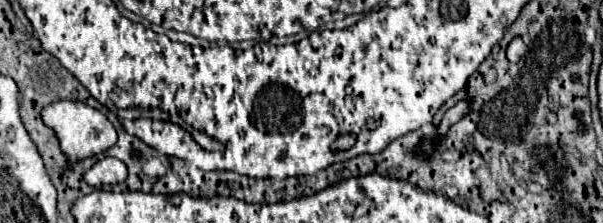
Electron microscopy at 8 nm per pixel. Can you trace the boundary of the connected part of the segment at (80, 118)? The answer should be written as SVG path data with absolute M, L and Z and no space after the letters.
M55 102L53 106L47 106L41 112L41 118L47 126L51 126L57 132L61 148L65 156L69 158L70 164L80 161L81 158L87 158L87 156L102 154L117 142L117 132L113 124L99 110L89 108L83 102Z

